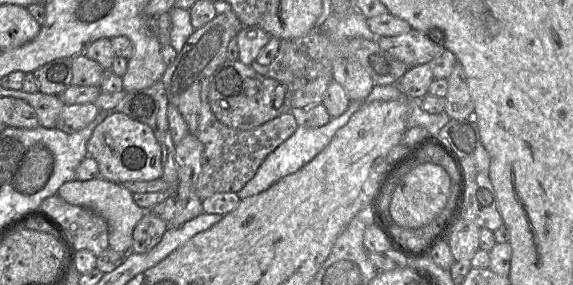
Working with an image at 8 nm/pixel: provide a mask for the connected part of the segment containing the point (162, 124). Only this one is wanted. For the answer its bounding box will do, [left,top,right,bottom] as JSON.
[114,80,178,189]

